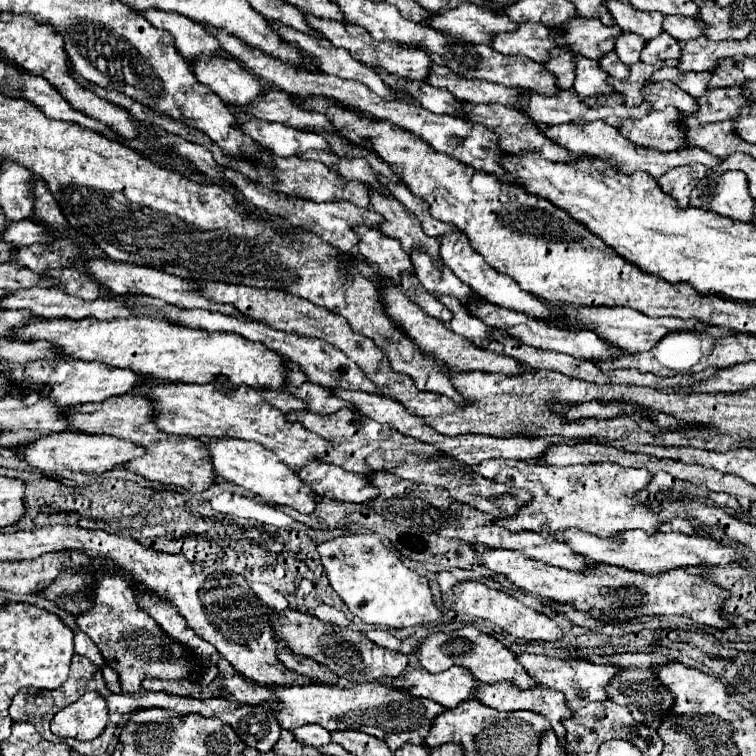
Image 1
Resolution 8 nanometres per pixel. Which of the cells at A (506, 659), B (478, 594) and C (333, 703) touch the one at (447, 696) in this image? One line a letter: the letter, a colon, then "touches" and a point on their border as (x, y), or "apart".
A: touches (450, 667)
B: apart
C: touches (420, 696)

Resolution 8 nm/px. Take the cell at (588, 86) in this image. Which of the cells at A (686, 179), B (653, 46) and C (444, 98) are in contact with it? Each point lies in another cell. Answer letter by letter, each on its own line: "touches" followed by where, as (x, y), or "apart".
A: apart
B: apart
C: apart

